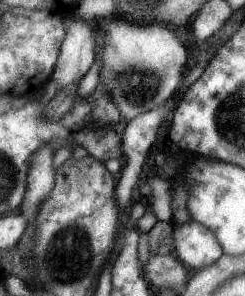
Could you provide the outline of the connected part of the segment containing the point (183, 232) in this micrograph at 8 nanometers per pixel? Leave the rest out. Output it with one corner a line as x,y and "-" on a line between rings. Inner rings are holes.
196,220
179,228
173,225
175,254
191,269
199,271
212,267
226,254
217,235

